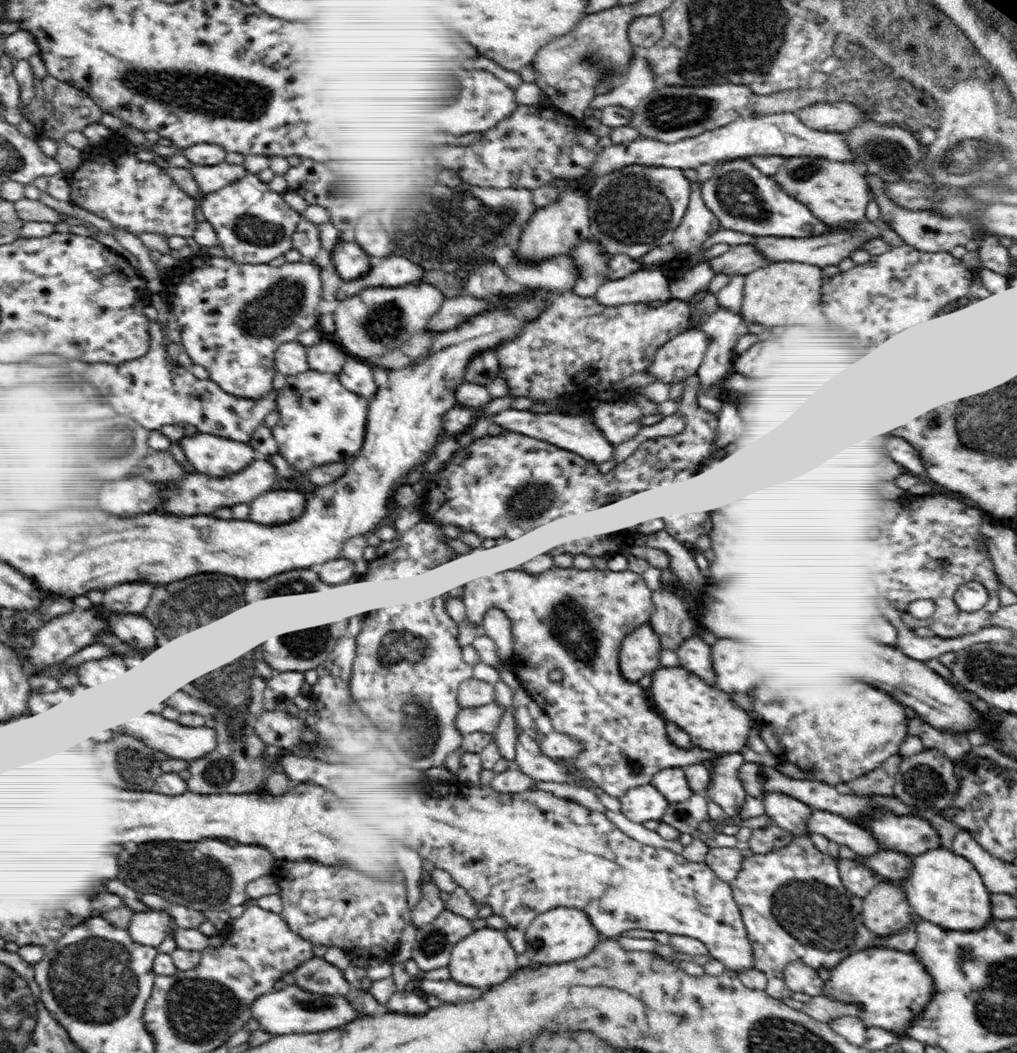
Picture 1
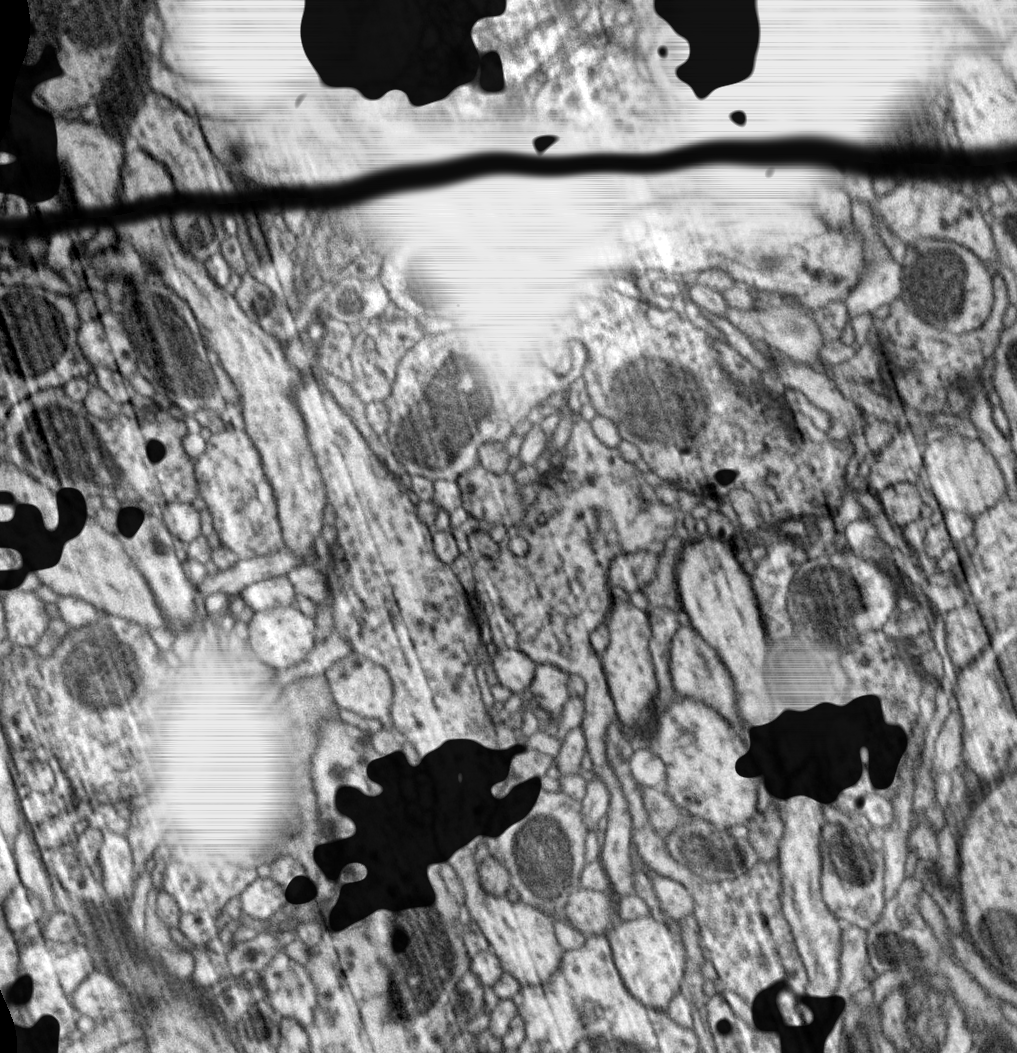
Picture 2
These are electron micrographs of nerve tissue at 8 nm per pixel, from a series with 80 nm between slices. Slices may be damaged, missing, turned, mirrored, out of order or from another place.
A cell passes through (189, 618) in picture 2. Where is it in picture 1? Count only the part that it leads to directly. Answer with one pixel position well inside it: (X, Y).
(295, 1010)

